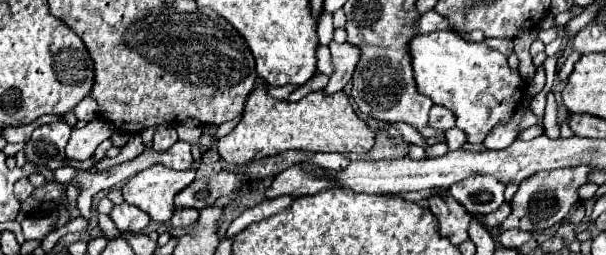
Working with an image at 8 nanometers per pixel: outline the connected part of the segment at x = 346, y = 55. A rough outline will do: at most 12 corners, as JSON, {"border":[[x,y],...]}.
{"border":[[331,41],[335,73],[323,91],[341,91],[353,77],[355,47]]}

